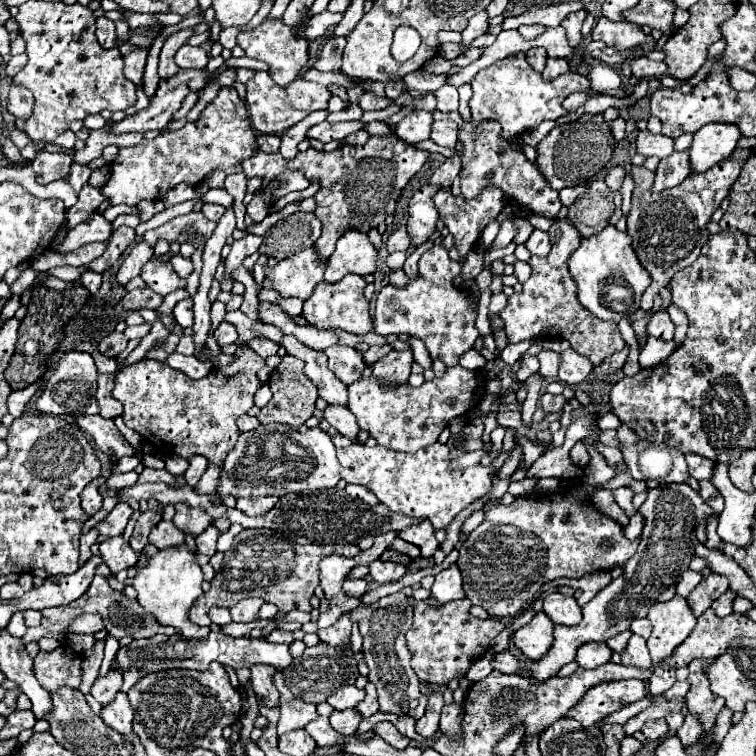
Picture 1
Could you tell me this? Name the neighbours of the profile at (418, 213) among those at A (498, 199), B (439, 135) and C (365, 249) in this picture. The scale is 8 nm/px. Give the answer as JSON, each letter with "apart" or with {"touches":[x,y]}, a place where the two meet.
{"A":{"touches":[434,203]},"B":"apart","C":"apart"}

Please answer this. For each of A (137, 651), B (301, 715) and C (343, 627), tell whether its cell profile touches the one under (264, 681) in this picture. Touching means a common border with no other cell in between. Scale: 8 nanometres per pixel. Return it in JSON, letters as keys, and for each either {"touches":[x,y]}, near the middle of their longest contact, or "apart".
{"A":{"touches":[266,665]},"B":{"touches":[277,689]},"C":"apart"}

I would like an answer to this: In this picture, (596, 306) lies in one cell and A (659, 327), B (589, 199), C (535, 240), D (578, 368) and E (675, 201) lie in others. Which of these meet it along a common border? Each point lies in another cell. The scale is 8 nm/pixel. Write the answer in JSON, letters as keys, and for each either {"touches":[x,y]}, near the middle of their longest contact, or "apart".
{"A":"apart","B":{"touches":[596,232]},"C":"apart","D":"apart","E":{"touches":[641,264]}}

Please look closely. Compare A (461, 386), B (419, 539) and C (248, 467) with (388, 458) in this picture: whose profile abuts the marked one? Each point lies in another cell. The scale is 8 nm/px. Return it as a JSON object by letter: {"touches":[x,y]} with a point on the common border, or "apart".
{"A":{"touches":[403,451]},"B":{"touches":[429,522]},"C":{"touches":[339,462]}}

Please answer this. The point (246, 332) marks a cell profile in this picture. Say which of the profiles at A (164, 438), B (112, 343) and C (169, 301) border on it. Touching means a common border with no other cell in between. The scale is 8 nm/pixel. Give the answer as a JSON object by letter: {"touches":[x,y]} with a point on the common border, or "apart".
{"A":{"touches":[238,345]},"B":"apart","C":"apart"}

